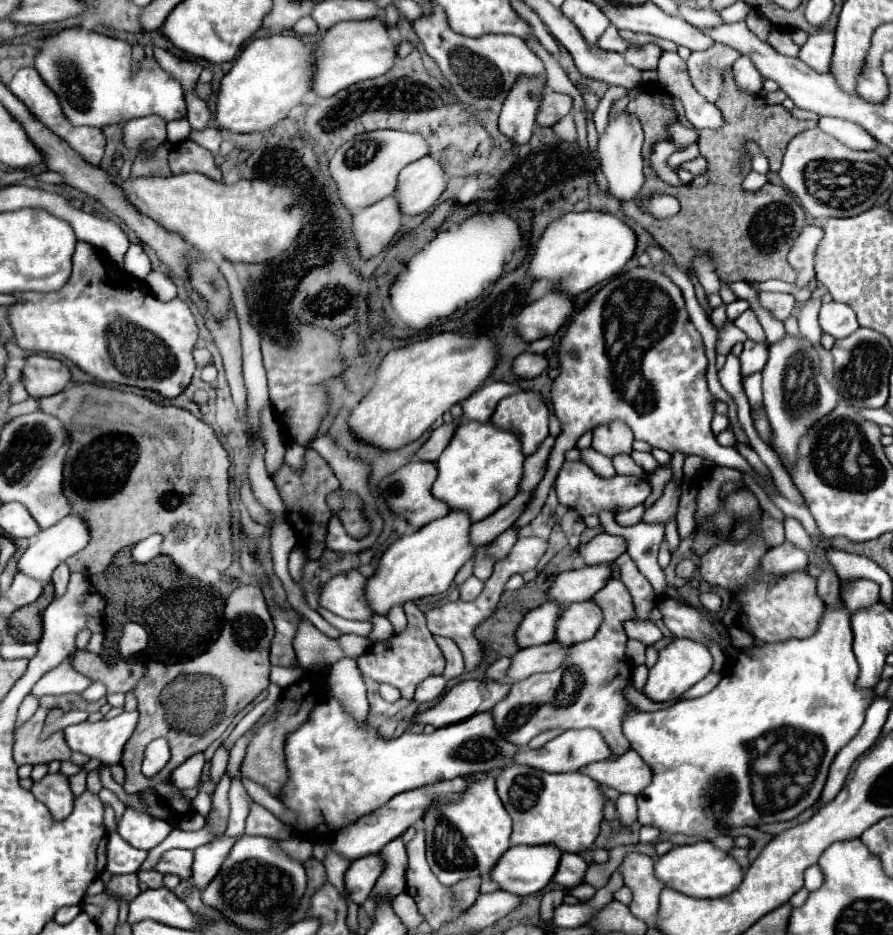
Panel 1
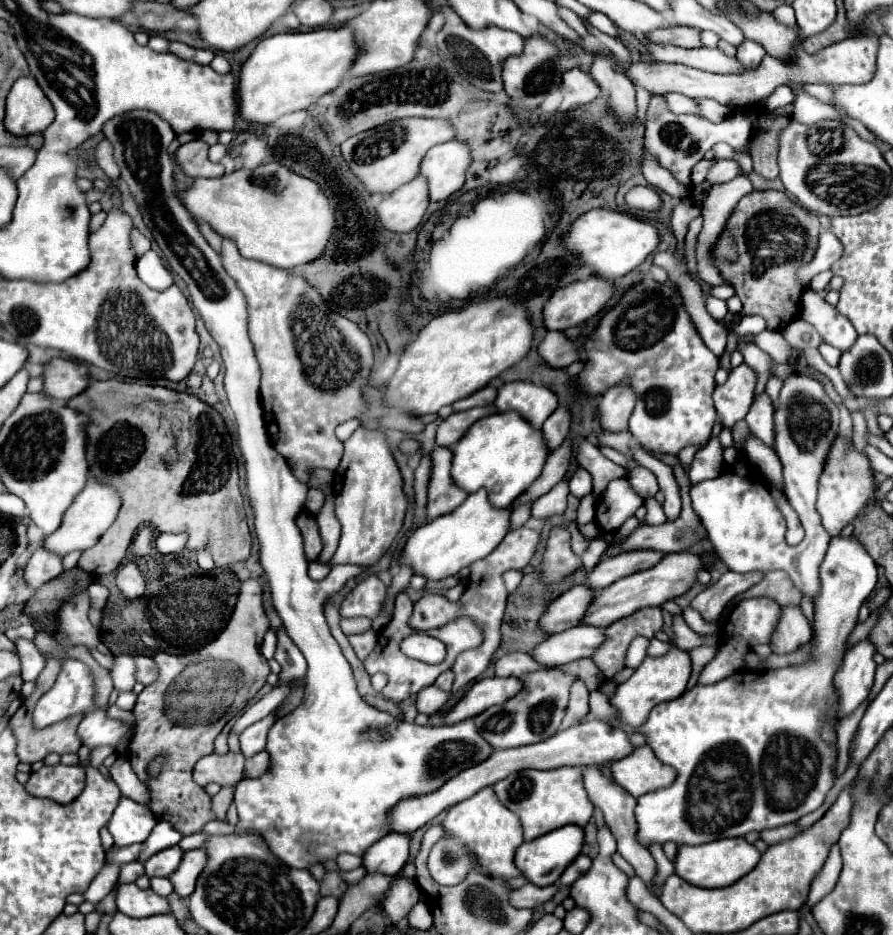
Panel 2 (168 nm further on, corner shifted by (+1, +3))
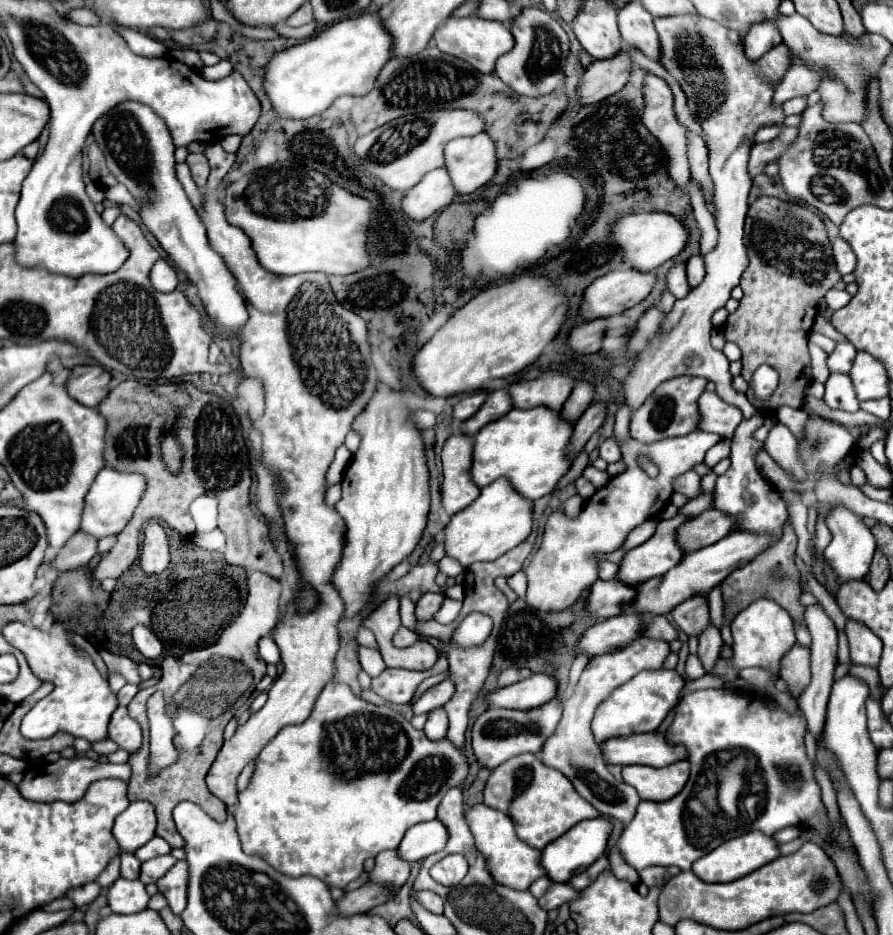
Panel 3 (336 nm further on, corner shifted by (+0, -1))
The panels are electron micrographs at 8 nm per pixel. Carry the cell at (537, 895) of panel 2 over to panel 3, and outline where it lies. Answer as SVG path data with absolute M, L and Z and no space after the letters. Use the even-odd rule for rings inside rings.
M552 883L550 889L538 899L538 905L546 911L550 909L558 909L560 905L572 901L578 895L578 891L574 891L572 887L568 887L566 883Z

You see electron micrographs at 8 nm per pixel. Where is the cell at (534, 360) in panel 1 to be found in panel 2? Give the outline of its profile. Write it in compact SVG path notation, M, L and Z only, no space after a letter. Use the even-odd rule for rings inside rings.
M549 331L543 343L539 345L539 355L551 367L567 367L579 359L575 343L565 337L563 331Z

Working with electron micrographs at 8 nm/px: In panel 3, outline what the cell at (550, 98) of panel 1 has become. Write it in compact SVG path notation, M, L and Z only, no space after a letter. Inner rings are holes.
M626 53L616 55L606 61L592 61L584 69L580 83L576 87L578 105L594 105L614 93L618 93L628 81L630 59Z

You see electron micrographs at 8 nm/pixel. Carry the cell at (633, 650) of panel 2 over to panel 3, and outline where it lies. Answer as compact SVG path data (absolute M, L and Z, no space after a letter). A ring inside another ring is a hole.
M638 637L634 643L622 647L618 651L614 651L614 653L592 657L590 663L586 665L586 669L584 669L584 673L582 673L576 689L574 689L574 695L564 703L564 715L562 715L562 719L558 723L556 733L542 747L540 759L542 759L544 765L554 767L560 773L564 773L572 781L572 785L576 787L576 791L586 801L590 801L590 805L594 805L600 811L600 815L614 817L624 827L634 817L636 807L640 803L640 795L636 793L636 789L632 785L620 783L620 781L616 781L610 775L610 771L608 771L602 755L598 753L596 739L594 739L592 729L590 729L590 721L592 721L592 715L594 715L596 707L616 687L620 687L622 683L630 681L634 675L638 675L644 669L658 669L658 667L662 667L662 663L664 663L664 659L666 659L668 653L670 653L670 647L668 647L666 641Z

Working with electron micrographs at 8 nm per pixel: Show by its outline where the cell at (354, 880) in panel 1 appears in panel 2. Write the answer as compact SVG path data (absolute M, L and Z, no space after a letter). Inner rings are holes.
M389 833L363 855L367 871L381 871L383 875L397 875L409 859L411 837L405 833Z

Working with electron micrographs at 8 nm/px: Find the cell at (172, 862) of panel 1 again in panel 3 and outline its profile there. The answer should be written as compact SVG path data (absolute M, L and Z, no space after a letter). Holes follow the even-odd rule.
M162 855L162 857L156 857L156 859L150 859L146 863L142 863L142 873L140 873L140 881L144 885L148 883L156 883L162 875L166 875L166 871L170 867L174 867L176 859L172 855Z

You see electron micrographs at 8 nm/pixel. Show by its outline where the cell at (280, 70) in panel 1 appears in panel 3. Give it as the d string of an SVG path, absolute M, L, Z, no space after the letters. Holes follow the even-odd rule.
M364 13L356 19L344 19L334 25L328 25L316 37L274 53L268 65L264 67L264 79L262 79L266 97L272 103L272 111L286 119L308 119L328 109L336 97L366 95L368 91L372 91L378 71L390 59L390 49L392 49L390 35L382 27L382 23L376 19L376 15Z

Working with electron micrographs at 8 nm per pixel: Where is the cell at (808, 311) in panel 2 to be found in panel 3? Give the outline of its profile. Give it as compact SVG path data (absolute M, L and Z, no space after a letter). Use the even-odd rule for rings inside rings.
M836 341L836 349L828 357L828 367L830 367L830 371L848 373L854 357L856 357L856 349L850 341Z

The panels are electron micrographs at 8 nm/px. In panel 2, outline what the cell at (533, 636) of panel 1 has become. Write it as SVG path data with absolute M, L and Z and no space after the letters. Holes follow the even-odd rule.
M575 585L559 599L555 599L541 617L541 629L545 633L561 633L569 627L577 627L593 603L595 591L587 585Z

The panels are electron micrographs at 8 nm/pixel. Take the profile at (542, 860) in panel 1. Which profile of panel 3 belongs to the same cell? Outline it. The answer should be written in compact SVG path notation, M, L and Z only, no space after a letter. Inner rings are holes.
M596 817L596 819L582 821L582 823L574 825L570 831L566 831L566 835L558 837L554 843L548 843L540 857L546 877L556 883L566 883L572 875L590 867L604 853L608 837L610 837L610 829L612 829L612 825L604 817Z

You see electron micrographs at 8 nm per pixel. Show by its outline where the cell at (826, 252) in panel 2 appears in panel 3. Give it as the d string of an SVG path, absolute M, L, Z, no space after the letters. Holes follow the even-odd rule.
M830 227L830 243L832 243L832 251L834 251L836 271L838 271L840 275L852 273L854 267L856 267L852 247L838 235L838 229L836 229L836 227Z

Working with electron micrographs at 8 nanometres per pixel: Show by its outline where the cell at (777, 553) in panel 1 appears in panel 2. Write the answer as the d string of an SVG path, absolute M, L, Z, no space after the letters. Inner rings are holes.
M727 571L715 585L707 587L703 593L699 593L691 607L701 613L701 617L707 623L717 623L721 617L721 611L725 609L725 603L737 597L739 593L745 593L753 585L757 585L763 579L763 573L733 573Z

